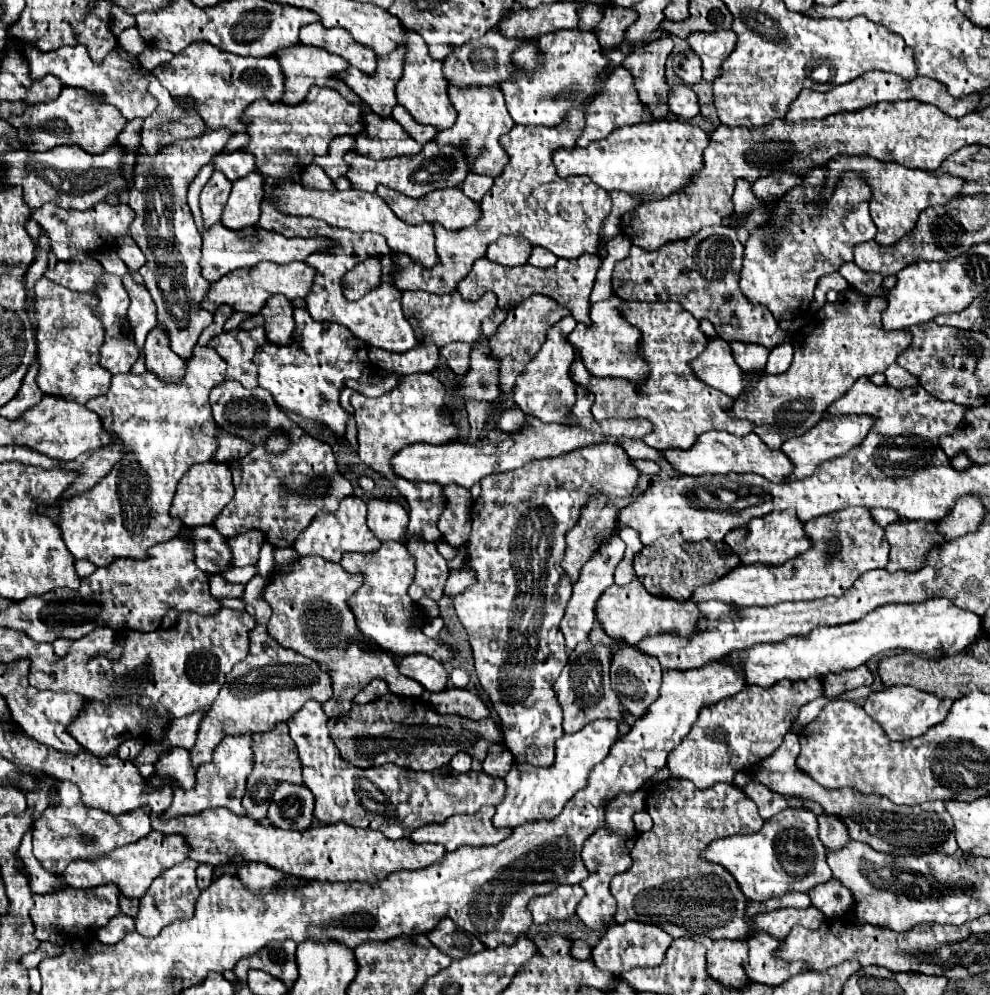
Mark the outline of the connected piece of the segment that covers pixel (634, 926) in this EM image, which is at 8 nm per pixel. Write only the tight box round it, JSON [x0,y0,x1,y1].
[593,920,673,976]

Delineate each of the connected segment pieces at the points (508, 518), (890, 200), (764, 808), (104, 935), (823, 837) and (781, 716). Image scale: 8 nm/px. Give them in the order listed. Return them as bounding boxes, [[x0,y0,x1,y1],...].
[[453,442,641,766],[823,156,961,246],[743,782,789,820],[95,914,135,946],[819,814,851,850],[667,678,823,790]]

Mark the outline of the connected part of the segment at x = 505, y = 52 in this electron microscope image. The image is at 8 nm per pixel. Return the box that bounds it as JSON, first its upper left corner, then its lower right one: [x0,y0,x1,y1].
[443,28,525,86]

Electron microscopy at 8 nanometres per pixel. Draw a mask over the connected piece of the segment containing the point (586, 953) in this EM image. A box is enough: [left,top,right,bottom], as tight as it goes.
[571,940,591,960]

